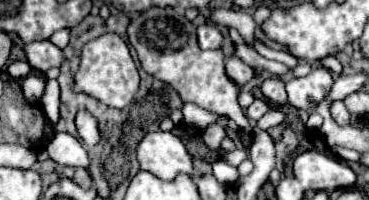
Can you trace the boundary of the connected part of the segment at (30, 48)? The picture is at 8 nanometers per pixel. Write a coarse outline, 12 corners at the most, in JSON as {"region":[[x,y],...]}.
{"region":[[48,40],[24,44],[28,64],[40,72],[62,64],[62,50]]}

